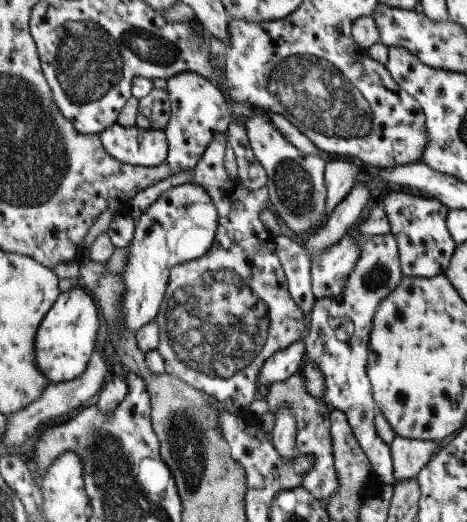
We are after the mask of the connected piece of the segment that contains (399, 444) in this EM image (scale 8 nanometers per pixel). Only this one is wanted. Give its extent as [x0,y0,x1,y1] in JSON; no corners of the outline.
[389,435,442,483]

